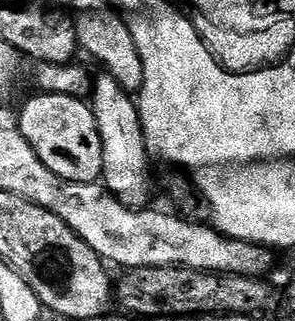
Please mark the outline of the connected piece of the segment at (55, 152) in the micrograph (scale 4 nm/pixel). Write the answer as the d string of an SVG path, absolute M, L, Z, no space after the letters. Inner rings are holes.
M40 92L39 97L31 97L23 105L19 113L17 128L19 133L37 151L41 163L53 171L53 175L61 175L61 179L69 179L73 183L96 184L103 175L103 152L101 151L101 135L97 131L95 116L86 100L79 100L65 94Z

